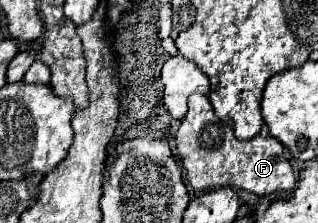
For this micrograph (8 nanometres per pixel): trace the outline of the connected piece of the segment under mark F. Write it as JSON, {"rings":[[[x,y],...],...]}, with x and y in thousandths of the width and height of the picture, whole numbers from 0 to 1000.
{"rings":[[[638,422],[594,430],[594,502],[557,583],[550,637],[557,691],[588,762],[588,807],[626,861],[726,834],[827,879],[871,852],[915,852],[928,834],[921,753],[896,709],[890,646],[858,610],[827,619],[821,601],[777,637],[745,628],[733,583],[676,520],[657,439]]]}

